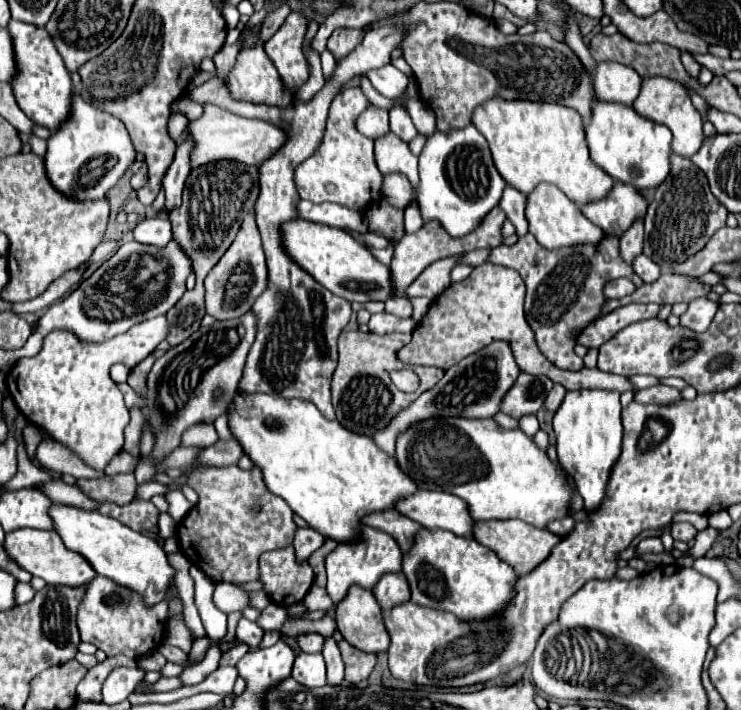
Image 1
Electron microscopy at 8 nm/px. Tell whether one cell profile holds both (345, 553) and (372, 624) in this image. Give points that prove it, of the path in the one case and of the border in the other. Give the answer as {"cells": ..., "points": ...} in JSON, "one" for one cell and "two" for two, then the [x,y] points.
{"cells":"two","points":[[336,606],[339,604],[339,601],[342,601],[347,596],[347,591],[351,588],[351,585],[359,585],[359,587],[371,590]]}

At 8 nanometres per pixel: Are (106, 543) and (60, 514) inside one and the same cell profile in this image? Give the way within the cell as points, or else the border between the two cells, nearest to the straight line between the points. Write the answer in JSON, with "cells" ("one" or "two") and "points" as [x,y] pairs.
{"cells":"one","points":[[105,541]]}

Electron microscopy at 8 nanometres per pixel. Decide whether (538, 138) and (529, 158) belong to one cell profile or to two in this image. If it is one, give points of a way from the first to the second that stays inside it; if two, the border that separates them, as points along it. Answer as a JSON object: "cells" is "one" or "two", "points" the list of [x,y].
{"cells":"one","points":[[538,149]]}

